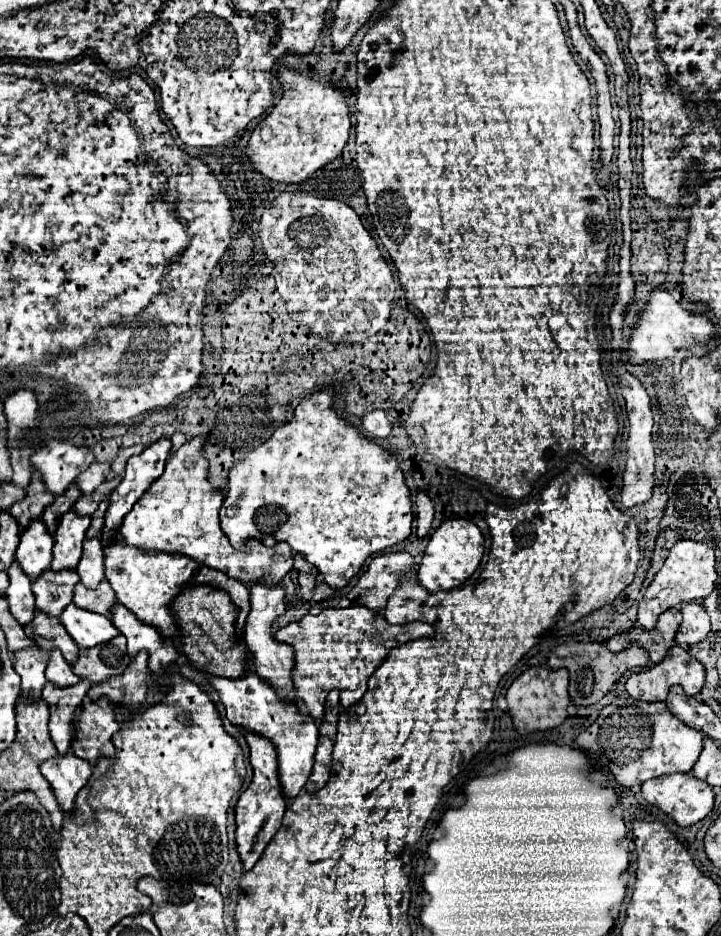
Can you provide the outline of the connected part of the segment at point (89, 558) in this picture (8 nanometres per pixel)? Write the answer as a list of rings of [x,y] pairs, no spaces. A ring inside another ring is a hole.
[[[98,539],[84,541],[84,553],[76,571],[80,575],[80,583],[88,589],[96,589],[96,585],[106,579],[102,565],[102,543]]]

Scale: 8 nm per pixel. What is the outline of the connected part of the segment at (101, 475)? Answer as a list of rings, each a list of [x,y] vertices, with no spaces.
[[[92,463],[84,473],[80,473],[76,477],[76,485],[80,487],[82,495],[90,495],[100,483],[104,483],[106,475],[110,473],[108,469],[108,463]]]

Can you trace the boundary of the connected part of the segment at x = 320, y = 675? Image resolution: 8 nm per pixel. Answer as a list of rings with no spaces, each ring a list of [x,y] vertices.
[[[350,605],[344,609],[322,609],[318,615],[304,615],[300,621],[288,623],[286,627],[276,631],[276,639],[292,645],[294,649],[294,691],[296,697],[306,703],[306,709],[314,719],[322,719],[324,701],[330,689],[340,691],[340,703],[344,707],[353,706],[364,697],[370,675],[386,659],[388,651],[404,641],[412,641],[414,637],[424,635],[434,637],[434,629],[426,623],[406,623],[390,627],[380,619],[378,613],[362,605]]]

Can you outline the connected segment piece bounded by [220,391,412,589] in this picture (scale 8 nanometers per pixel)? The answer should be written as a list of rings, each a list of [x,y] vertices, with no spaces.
[[[320,391],[320,393],[314,393],[306,399],[300,401],[300,405],[296,407],[294,411],[294,417],[292,421],[280,425],[274,435],[262,443],[260,447],[256,447],[244,461],[236,463],[230,477],[228,477],[228,491],[226,491],[226,499],[222,503],[222,509],[220,509],[220,523],[222,523],[222,531],[226,533],[228,541],[232,547],[246,547],[246,543],[250,541],[260,541],[264,545],[274,545],[278,541],[286,541],[296,553],[304,555],[308,563],[316,565],[316,569],[324,575],[324,581],[332,587],[332,589],[340,589],[344,587],[360,569],[362,565],[366,563],[366,559],[374,553],[380,553],[382,549],[388,549],[392,545],[398,545],[402,541],[406,541],[410,537],[410,525],[412,525],[412,503],[410,503],[410,491],[404,483],[404,475],[402,471],[398,469],[398,463],[396,459],[386,453],[380,445],[368,441],[364,435],[360,435],[350,423],[346,423],[344,419],[340,419],[332,409],[332,391]]]

